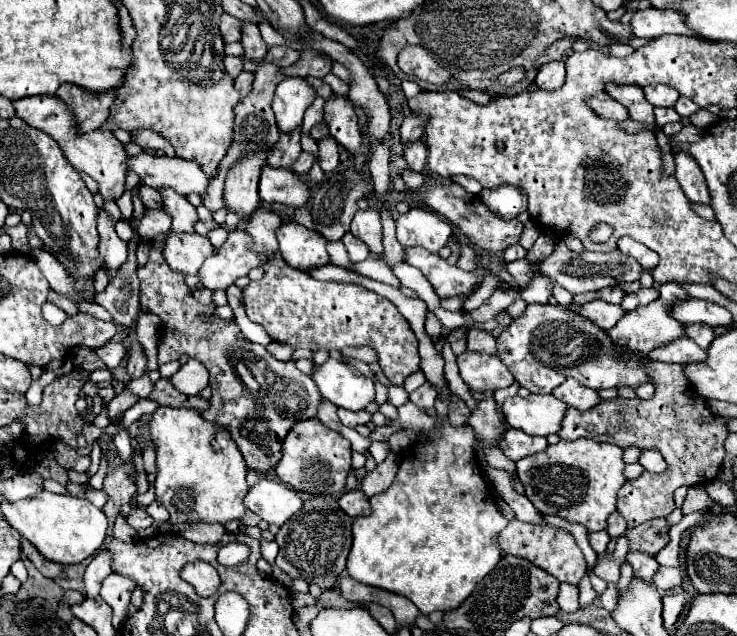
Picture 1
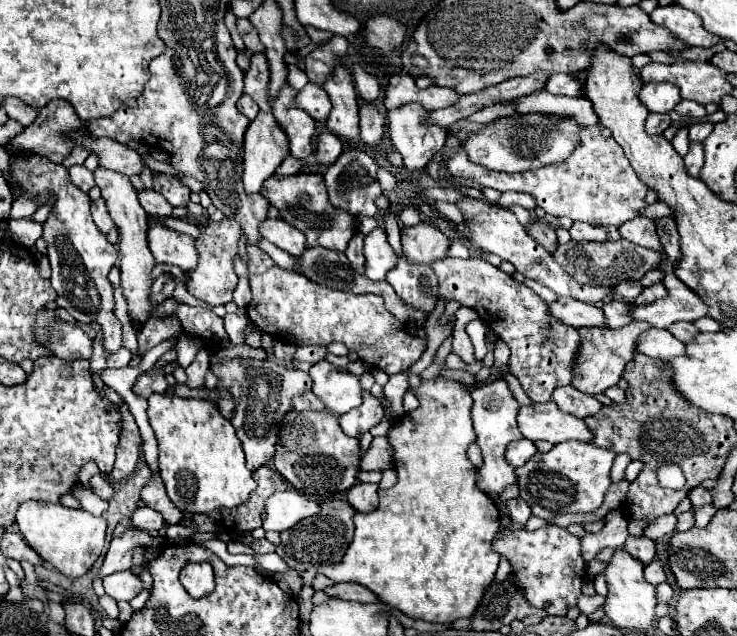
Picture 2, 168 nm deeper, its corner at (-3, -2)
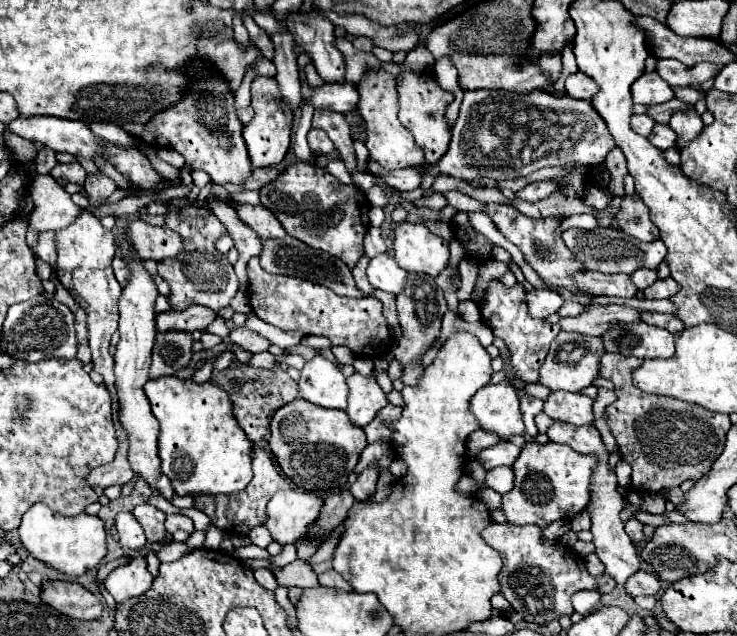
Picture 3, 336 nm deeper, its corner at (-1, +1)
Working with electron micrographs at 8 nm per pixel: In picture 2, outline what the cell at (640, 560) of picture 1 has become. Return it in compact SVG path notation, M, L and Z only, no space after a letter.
M627 537L623 551L627 551L631 557L639 559L641 563L651 563L655 557L655 543L647 537Z

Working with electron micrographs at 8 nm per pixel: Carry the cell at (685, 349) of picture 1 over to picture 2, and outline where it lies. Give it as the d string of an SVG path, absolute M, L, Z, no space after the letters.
M649 329L643 333L643 339L639 339L639 353L661 361L671 361L679 355L687 355L687 349L667 329Z

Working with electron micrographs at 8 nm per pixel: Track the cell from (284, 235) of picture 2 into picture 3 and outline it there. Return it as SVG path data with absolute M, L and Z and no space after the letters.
M235 202L233 208L237 210L239 220L243 224L247 224L253 232L257 232L259 238L281 238L281 236L285 236L285 230L281 228L281 222L265 206L261 206L261 204L251 206L251 204Z

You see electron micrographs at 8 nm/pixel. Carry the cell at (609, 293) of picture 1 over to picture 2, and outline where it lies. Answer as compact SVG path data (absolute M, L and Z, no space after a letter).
M627 281L627 283L619 283L619 287L615 287L615 293L625 297L625 299L635 299L641 293L641 283L639 281Z

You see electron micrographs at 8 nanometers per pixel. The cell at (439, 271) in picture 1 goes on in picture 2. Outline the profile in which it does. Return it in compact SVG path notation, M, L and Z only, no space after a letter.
M445 257L433 261L431 269L439 279L437 299L459 301L461 305L475 309L485 325L509 345L511 373L519 379L531 401L549 401L557 387L573 381L575 359L581 349L581 335L575 327L553 317L549 305L527 285L517 283L511 275L503 273L499 267L481 257Z

